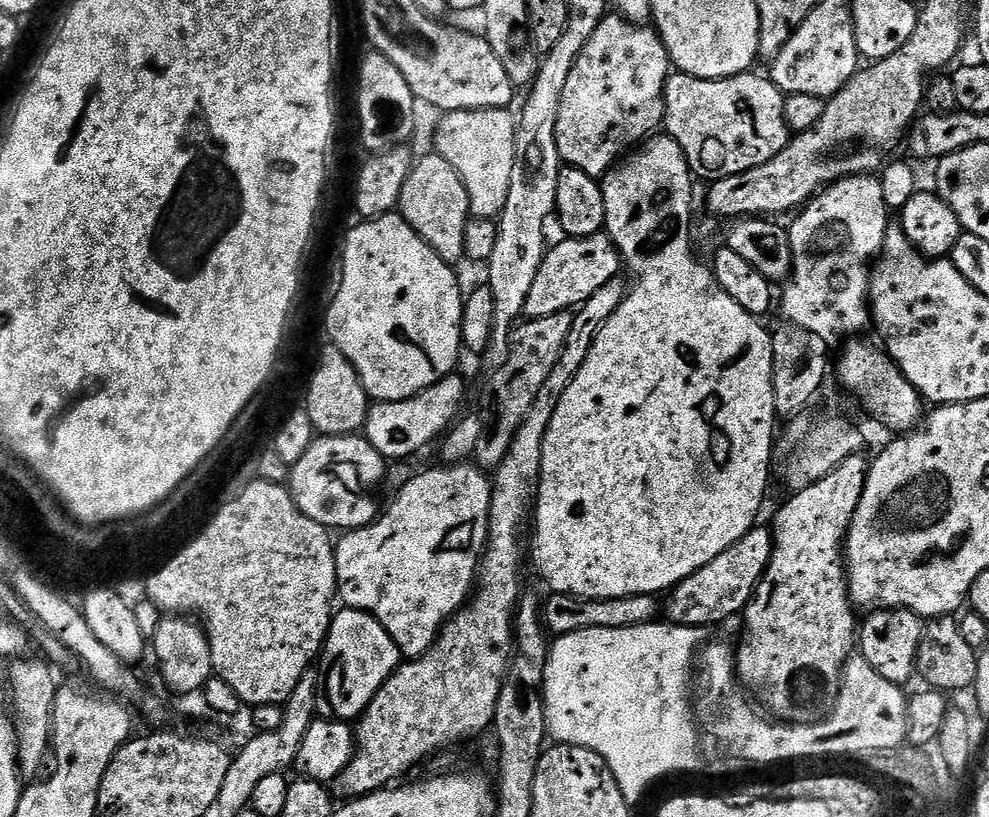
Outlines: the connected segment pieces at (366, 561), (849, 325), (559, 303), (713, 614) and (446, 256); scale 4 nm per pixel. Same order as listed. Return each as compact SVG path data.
M472 462L439 467L410 477L385 516L383 513L365 528L345 531L335 545L339 591L352 599L351 607L369 612L380 622L404 658L415 658L428 651L445 624L468 603L488 546L492 501L489 473Z
M865 174L862 176L846 176L843 180L837 180L836 183L828 185L823 189L815 198L807 201L803 205L802 211L799 213L800 217L797 218L793 224L788 228L788 237L790 238L790 250L792 251L792 270L788 273L788 279L783 281L781 290L778 292L778 312L784 315L783 319L787 323L792 324L796 328L810 333L812 336L819 337L824 342L830 341L831 336L844 336L849 337L853 334L860 334L864 327L869 327L870 324L870 308L866 303L868 300L868 281L870 279L870 265L881 255L884 246L884 237L888 235L890 221L890 209L882 196L882 186L879 179L875 175Z
M599 232L586 238L561 239L561 244L556 244L547 249L544 261L534 278L534 286L530 286L530 294L526 294L524 316L529 320L546 318L546 314L567 312L575 310L584 304L594 290L602 290L606 282L617 279L622 272L622 257L611 236Z
M767 527L751 528L745 536L738 538L734 546L722 550L702 570L694 570L667 593L666 616L673 624L685 624L688 628L707 630L711 624L720 624L731 616L739 617L756 593L758 582L772 557L772 533Z
M429 154L429 156L422 157L421 160L419 157L413 163L410 174L406 178L406 186L402 186L398 212L399 215L404 217L404 221L435 250L438 258L442 258L453 266L459 265L459 260L463 261L465 259L466 226L470 219L468 195L466 194L466 186L462 182L462 178L458 178L454 166L450 166L450 162L446 162L446 158Z

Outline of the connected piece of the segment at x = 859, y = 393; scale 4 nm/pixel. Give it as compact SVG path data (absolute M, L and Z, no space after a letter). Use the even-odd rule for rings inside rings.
M852 338L847 341L849 343L844 348L844 353L840 356L840 361L835 361L834 372L836 368L836 376L840 379L840 384L848 392L853 392L860 399L860 404L881 424L884 428L889 428L890 431L896 432L892 434L907 434L921 423L922 413L925 411L926 404L919 392L913 384L900 373L900 369L896 367L891 356L880 352L872 344L867 344L866 341L860 340L864 338Z

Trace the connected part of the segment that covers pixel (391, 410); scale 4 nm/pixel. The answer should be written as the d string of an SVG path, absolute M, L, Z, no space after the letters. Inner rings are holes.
M453 374L434 382L426 390L405 400L386 400L369 407L368 417L362 429L364 439L378 450L385 461L404 460L415 452L423 450L427 444L435 445L444 433L452 427L461 415L460 403L464 400L464 380L460 374Z

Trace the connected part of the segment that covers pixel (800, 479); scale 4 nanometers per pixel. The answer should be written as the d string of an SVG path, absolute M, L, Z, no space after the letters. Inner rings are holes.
M805 410L797 413L787 421L787 428L779 437L774 448L777 469L784 473L784 480L791 491L800 491L808 488L814 481L821 480L826 473L839 465L846 457L859 455L862 451L862 434L848 421L832 414L822 414Z

